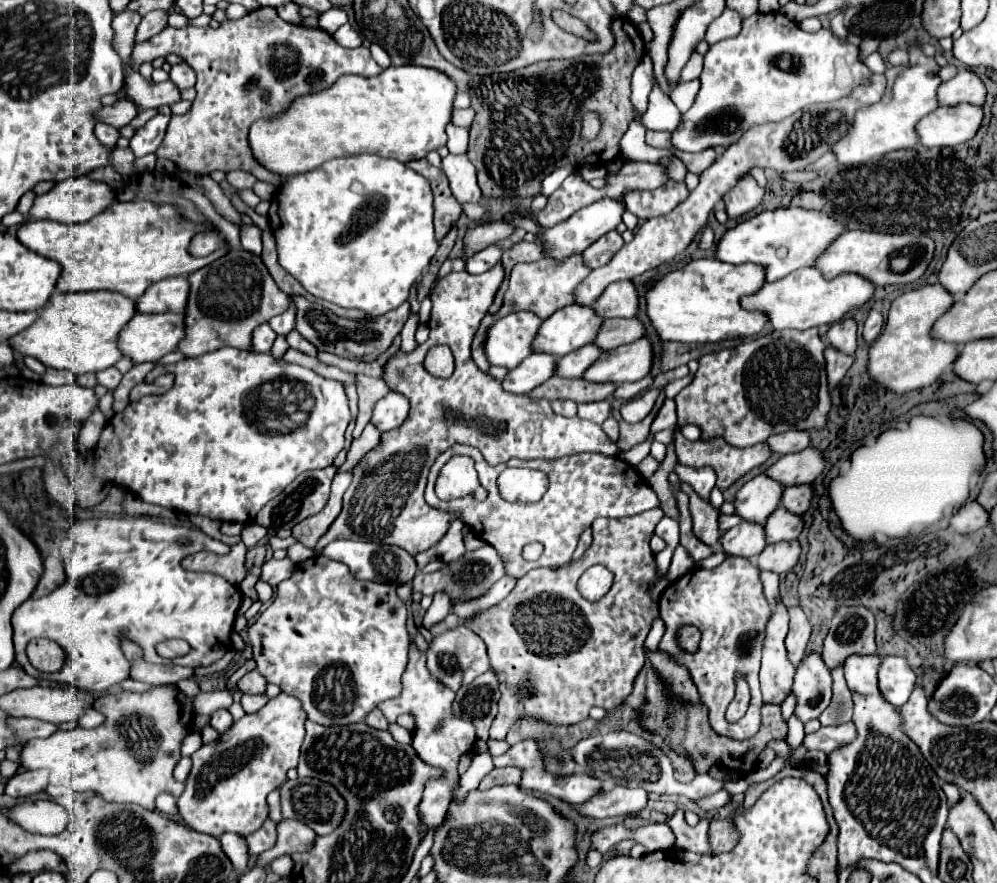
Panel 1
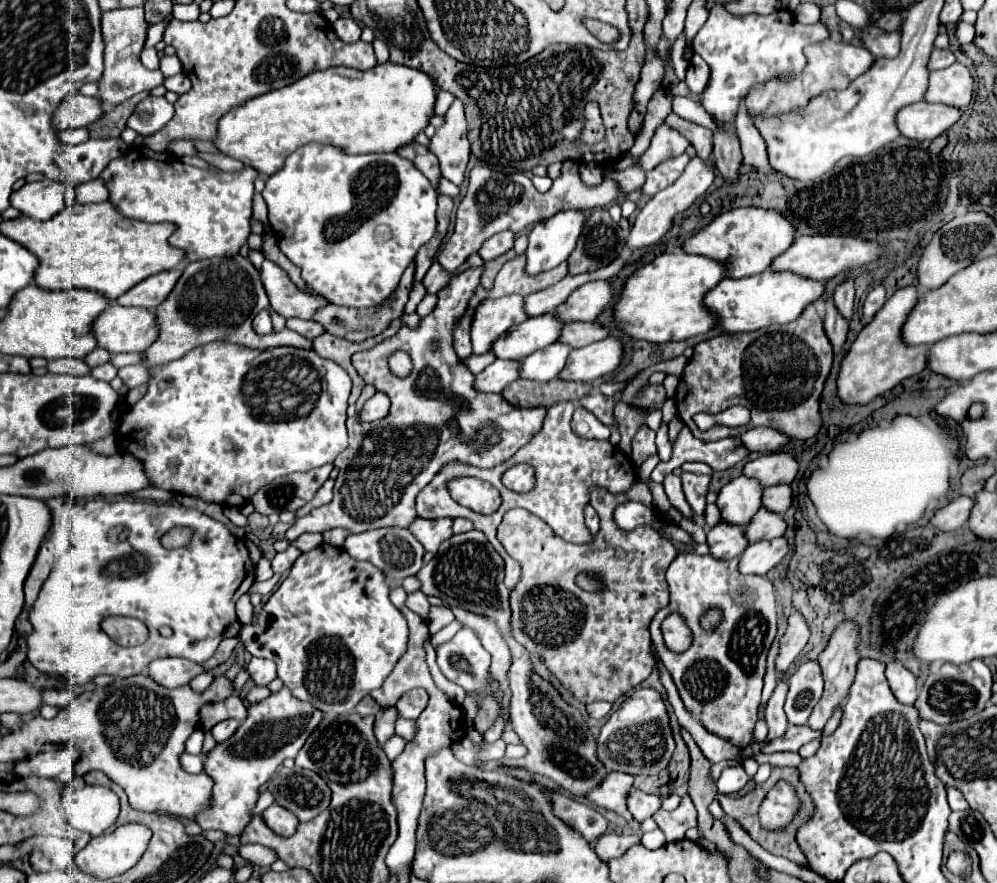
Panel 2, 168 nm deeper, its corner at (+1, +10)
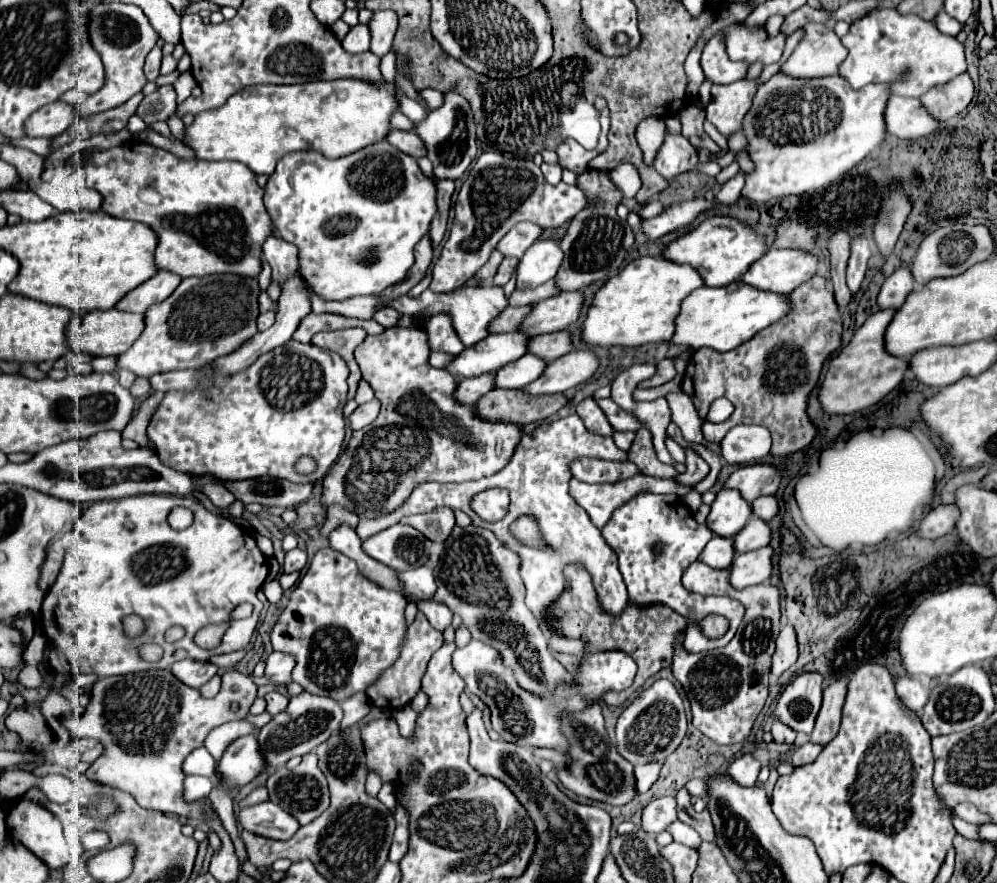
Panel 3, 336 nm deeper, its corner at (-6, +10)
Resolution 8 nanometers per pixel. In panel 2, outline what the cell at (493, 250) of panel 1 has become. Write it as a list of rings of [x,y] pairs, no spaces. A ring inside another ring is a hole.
[[[501,231],[497,235],[493,235],[491,239],[487,239],[483,243],[483,247],[479,249],[479,255],[485,259],[485,261],[491,261],[503,253],[507,253],[509,249],[513,249],[515,245],[515,233],[513,231]]]

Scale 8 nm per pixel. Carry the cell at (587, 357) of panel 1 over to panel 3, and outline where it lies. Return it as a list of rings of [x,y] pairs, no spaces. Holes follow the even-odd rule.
[[[526,353],[524,357],[520,357],[518,361],[508,363],[506,367],[502,367],[496,373],[496,387],[504,387],[504,389],[522,389],[528,383],[532,383],[534,379],[542,377],[542,371],[546,369],[548,361],[544,359],[536,359],[536,355]]]

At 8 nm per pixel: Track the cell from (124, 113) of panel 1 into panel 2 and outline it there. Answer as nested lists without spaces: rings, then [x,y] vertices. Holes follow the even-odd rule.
[[[73,93],[61,101],[57,111],[53,113],[51,125],[55,131],[67,131],[85,127],[87,123],[93,123],[103,113],[101,101],[97,97],[83,97],[79,93]]]

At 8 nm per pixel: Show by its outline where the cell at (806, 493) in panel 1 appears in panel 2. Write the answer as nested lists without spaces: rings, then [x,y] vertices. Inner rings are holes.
[[[779,485],[779,487],[763,489],[761,503],[767,511],[783,515],[791,505],[791,487],[789,485]]]

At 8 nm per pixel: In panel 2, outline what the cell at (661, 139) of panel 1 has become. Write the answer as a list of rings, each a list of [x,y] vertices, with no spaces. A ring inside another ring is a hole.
[[[669,113],[667,119],[665,119],[667,125],[671,125],[673,129],[677,129],[681,135],[685,135],[685,139],[697,149],[697,155],[705,161],[711,157],[711,151],[713,151],[713,141],[711,141],[711,131],[707,127],[701,127],[697,123],[691,123],[675,113]]]

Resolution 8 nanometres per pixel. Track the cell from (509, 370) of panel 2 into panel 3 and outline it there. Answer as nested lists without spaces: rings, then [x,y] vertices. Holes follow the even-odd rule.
[[[494,371],[492,373],[486,373],[486,375],[478,375],[478,377],[460,379],[454,397],[460,403],[476,405],[478,399],[482,399],[482,395],[486,395],[492,389],[494,389]]]

